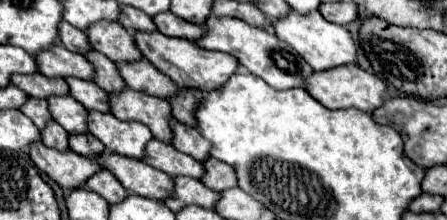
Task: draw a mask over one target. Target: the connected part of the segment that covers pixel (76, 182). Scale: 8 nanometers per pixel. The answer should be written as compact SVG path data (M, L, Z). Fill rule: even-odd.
M33 142L33 146L29 146L29 158L65 190L81 188L89 176L101 170L91 158L79 156L73 150L49 150L43 142Z

